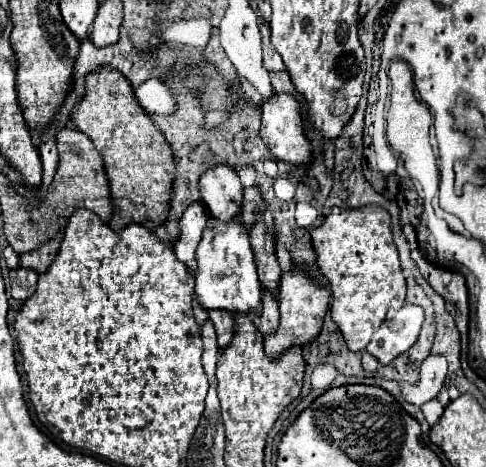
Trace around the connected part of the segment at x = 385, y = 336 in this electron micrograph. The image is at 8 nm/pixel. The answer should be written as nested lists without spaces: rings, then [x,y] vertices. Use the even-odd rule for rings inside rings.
[[[404,305],[398,311],[390,309],[380,329],[372,335],[372,341],[366,347],[368,353],[372,353],[382,365],[388,365],[416,343],[422,321],[424,311],[418,305]]]

